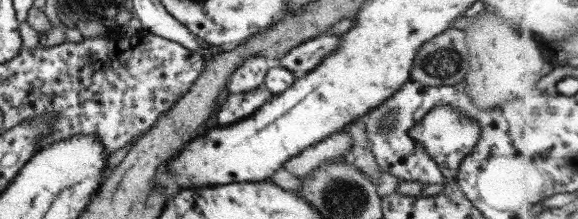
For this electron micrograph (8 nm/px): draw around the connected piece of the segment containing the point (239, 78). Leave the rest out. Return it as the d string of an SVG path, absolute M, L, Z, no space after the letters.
M252 55L245 58L230 75L226 90L234 94L242 94L263 86L266 73L272 64L266 57Z

